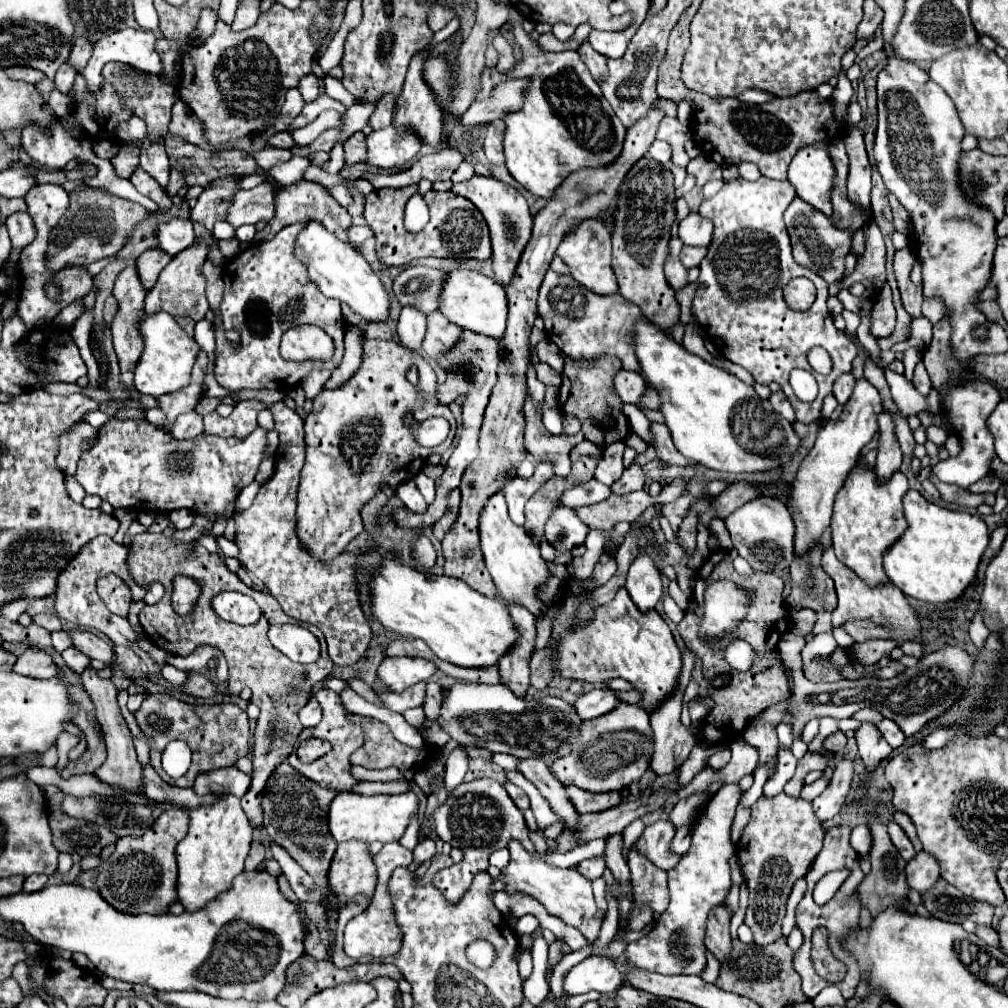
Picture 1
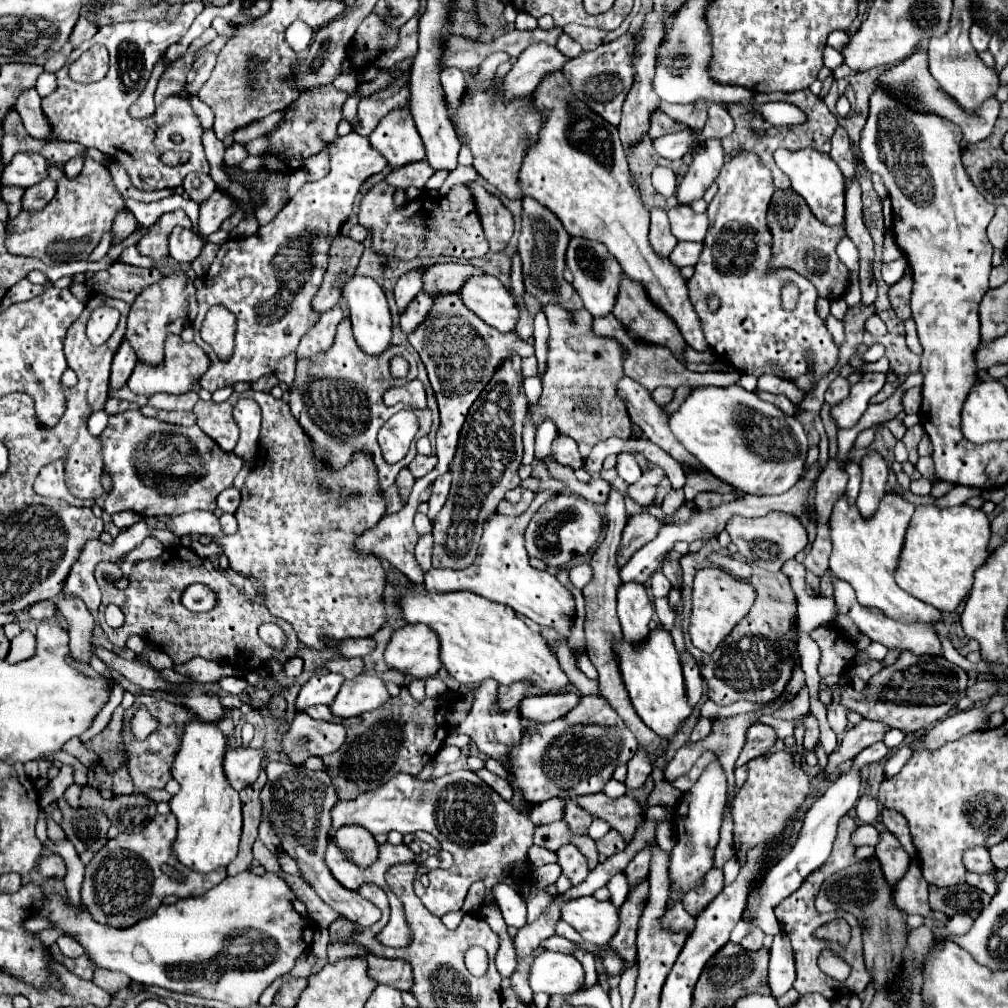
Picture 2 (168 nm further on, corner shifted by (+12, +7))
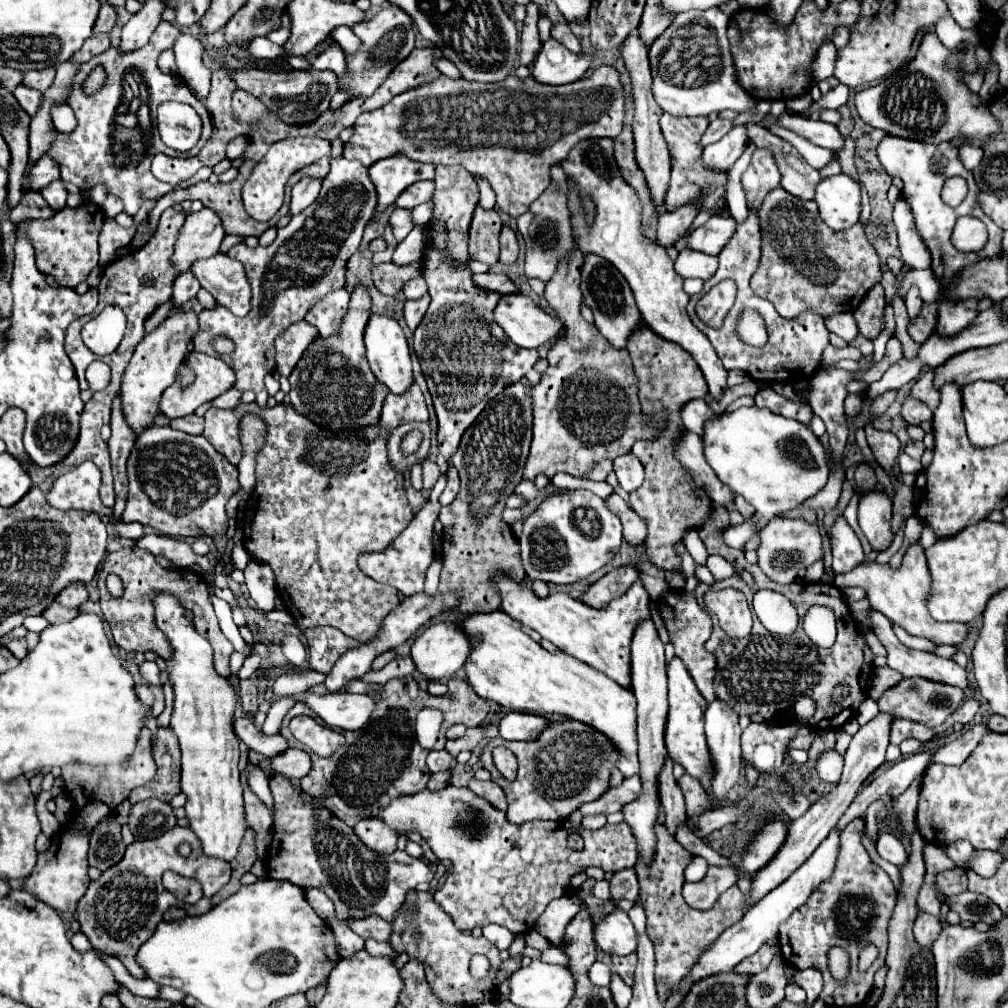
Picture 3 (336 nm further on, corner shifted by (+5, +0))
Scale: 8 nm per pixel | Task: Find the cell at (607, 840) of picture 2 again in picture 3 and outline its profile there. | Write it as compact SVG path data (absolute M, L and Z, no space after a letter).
M449 784L441 790L425 788L417 794L397 796L379 812L379 820L389 824L399 836L413 830L419 832L439 860L451 860L453 872L433 894L433 900L453 918L459 930L487 924L505 926L513 934L531 930L545 906L569 892L569 878L573 874L587 866L617 872L633 868L637 860L637 842L625 822L607 824L599 830L585 830L579 826L585 848L575 852L567 848L567 832L571 828L567 820L511 824L503 810L495 808L467 786L457 788Z

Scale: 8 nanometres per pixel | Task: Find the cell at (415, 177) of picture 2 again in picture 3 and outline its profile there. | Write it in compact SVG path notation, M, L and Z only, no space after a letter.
M425 180L425 182L417 182L411 184L409 188L405 188L405 192L401 192L401 196L397 198L397 206L401 208L415 208L417 204L423 204L427 200L431 200L435 192L435 182L433 180Z

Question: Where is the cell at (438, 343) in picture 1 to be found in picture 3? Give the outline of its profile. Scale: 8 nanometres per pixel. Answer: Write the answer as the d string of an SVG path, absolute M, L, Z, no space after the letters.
M429 294L423 296L421 300L407 300L405 302L405 322L411 330L415 330L419 326L419 322L423 320L427 308L429 308Z

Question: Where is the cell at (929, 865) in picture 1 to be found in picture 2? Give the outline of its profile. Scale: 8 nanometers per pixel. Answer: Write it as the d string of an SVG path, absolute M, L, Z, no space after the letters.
M912 861L908 873L896 885L896 889L894 889L894 903L906 915L928 917L932 913L930 905L928 905L928 883L924 881L916 861Z

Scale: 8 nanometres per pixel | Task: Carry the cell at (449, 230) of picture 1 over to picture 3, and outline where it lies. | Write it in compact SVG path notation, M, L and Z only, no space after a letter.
M477 204L469 226L469 254L473 260L493 266L499 260L499 232L501 218L491 208L485 210Z

